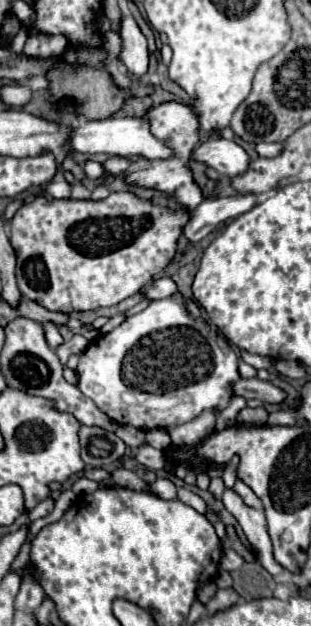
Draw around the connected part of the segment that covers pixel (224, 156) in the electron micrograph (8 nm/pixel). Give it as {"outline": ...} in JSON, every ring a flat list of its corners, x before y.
{"outline":[[219,138,217,142,203,142,193,150,193,158,203,162,205,166,213,166,221,176,239,176,249,170,251,158,249,154,231,140]]}

